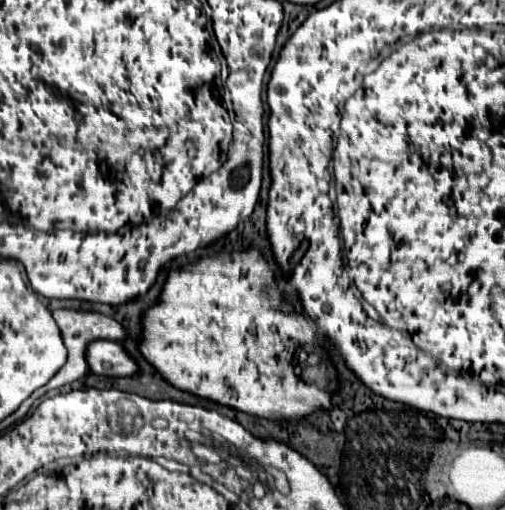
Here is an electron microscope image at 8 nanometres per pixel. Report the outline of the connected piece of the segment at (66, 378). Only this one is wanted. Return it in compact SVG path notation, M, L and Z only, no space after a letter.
M58 309L58 311L52 311L52 315L54 315L54 319L56 319L56 323L58 323L58 327L60 327L60 331L62 331L62 339L64 339L64 345L66 345L66 349L68 349L68 361L66 361L66 365L52 377L52 381L50 381L48 385L40 387L40 389L22 405L22 417L26 417L26 413L28 413L28 409L32 407L32 403L34 403L38 397L42 397L46 391L56 389L56 387L70 385L70 383L74 383L76 379L82 379L82 377L86 377L86 375L90 373L90 367L88 367L88 363L86 363L86 349L88 349L88 343L92 343L92 341L96 341L96 339L124 341L126 335L128 335L124 325L120 325L116 319L106 317L106 315L102 315L102 313Z

